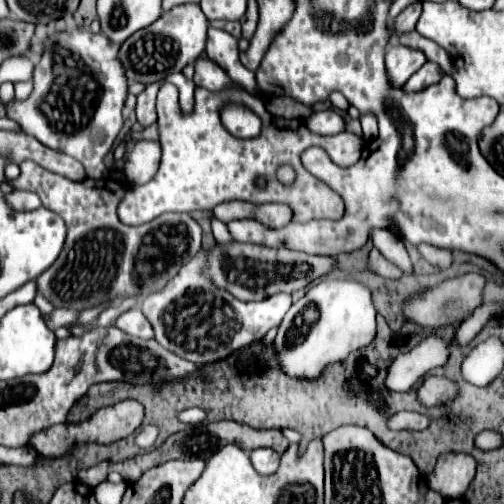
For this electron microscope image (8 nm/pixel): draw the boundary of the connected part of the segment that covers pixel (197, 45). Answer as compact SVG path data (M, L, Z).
M184 3L184 7L172 7L172 11L164 13L152 25L130 35L120 47L120 61L126 69L128 83L154 83L162 81L172 73L182 71L188 63L194 63L206 45L206 29L208 19L200 11L198 3Z

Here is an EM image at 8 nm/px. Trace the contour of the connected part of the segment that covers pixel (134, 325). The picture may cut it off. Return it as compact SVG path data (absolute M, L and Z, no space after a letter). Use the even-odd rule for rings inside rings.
M132 307L126 313L122 313L116 319L116 327L120 327L122 331L126 331L134 337L140 337L140 339L152 339L154 337L152 325L148 323L148 319L144 317L144 313L138 307Z

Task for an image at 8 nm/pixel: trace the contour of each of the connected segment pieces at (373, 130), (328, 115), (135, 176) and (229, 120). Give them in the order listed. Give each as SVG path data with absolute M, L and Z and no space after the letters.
M360 115L360 121L362 121L362 129L364 129L364 139L376 139L378 135L378 123L376 123L376 117L374 115Z
M326 109L326 111L318 111L310 115L306 119L306 125L310 127L310 131L320 133L320 135L332 135L332 133L340 133L346 129L344 117L336 113L334 109Z
M138 141L134 149L126 155L124 175L130 185L144 185L156 175L160 167L160 143L158 141Z
M224 105L220 109L220 119L224 123L224 127L234 135L234 137L242 137L242 139L250 139L256 137L262 129L262 121L260 117L254 115L254 111L250 111L244 105Z

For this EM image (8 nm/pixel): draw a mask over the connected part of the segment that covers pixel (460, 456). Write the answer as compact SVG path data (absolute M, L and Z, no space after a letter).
M444 453L440 455L434 471L426 477L430 489L448 499L464 497L470 481L476 473L476 461L468 453Z

